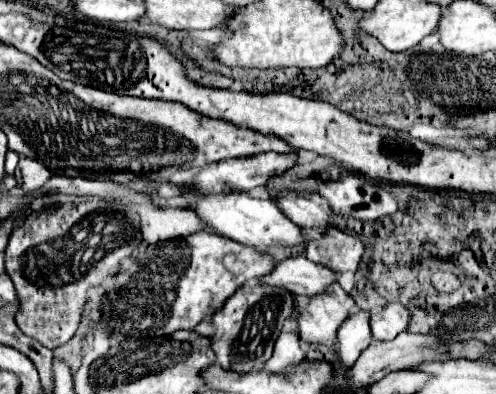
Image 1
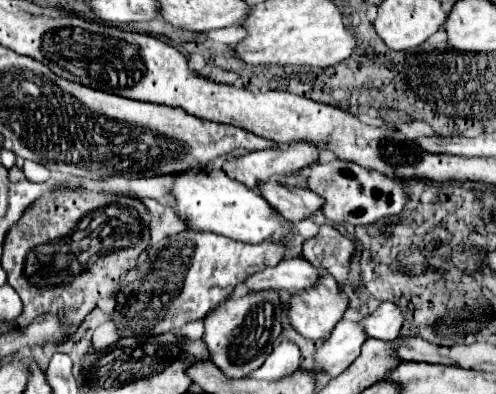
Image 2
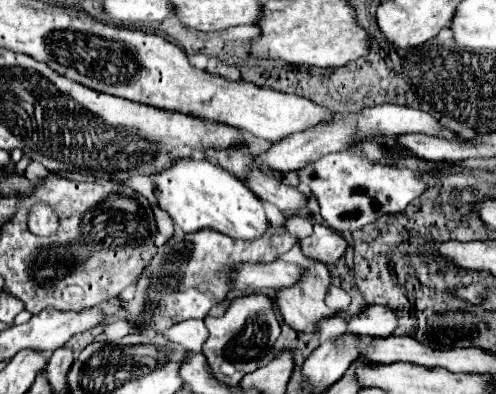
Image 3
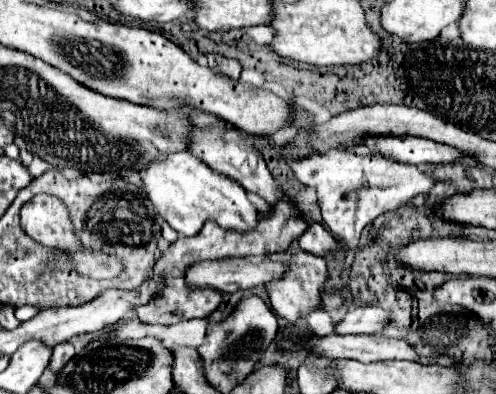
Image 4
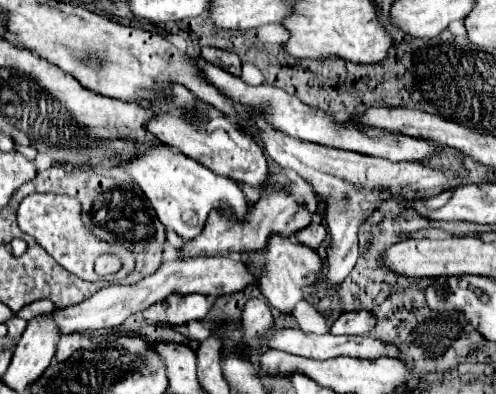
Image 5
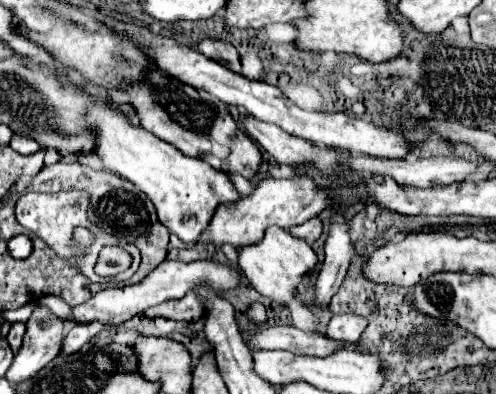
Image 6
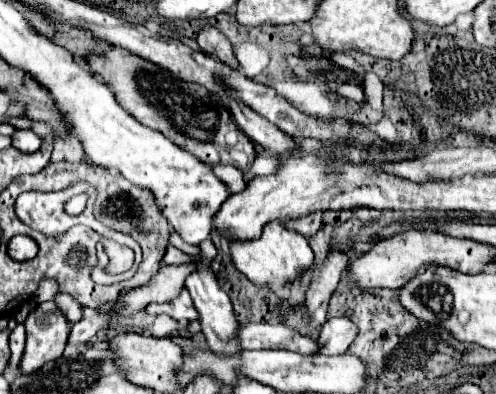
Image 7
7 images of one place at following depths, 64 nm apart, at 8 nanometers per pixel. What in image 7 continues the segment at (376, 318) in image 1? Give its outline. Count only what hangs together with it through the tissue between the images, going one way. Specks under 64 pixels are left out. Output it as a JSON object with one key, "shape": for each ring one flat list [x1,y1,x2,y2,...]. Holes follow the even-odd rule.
{"shape":[[332,318,322,326,318,338,318,354,336,356,344,354,346,348,354,342,358,328,348,318]]}

